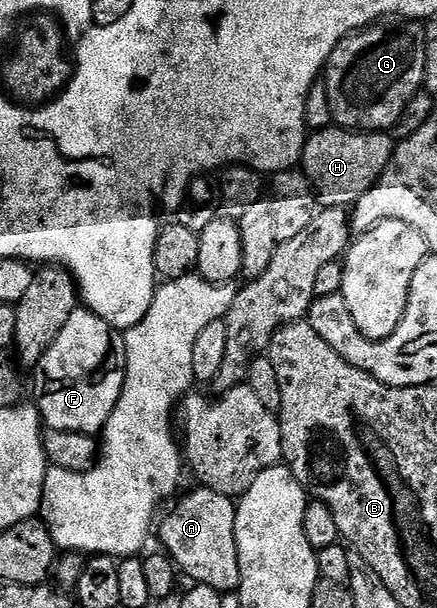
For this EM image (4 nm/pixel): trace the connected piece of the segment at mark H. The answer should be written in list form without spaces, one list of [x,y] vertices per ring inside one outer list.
[[[341,126],[311,131],[300,164],[319,201],[332,208],[357,205],[359,198],[377,184],[394,157],[396,140],[391,136],[382,130],[351,130]]]

